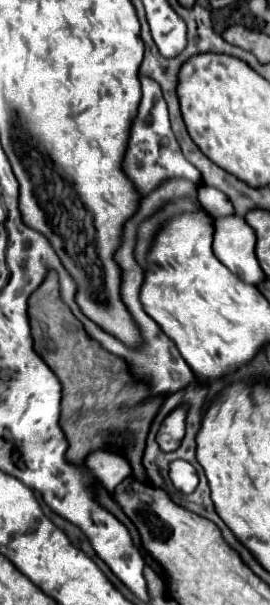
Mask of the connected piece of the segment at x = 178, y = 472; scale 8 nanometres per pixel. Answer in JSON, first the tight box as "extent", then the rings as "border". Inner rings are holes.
{"extent":[169,461,199,493],"border":[[[173,461],[169,477],[171,477],[175,489],[181,491],[181,493],[193,493],[197,483],[199,483],[195,467],[187,461]]]}

